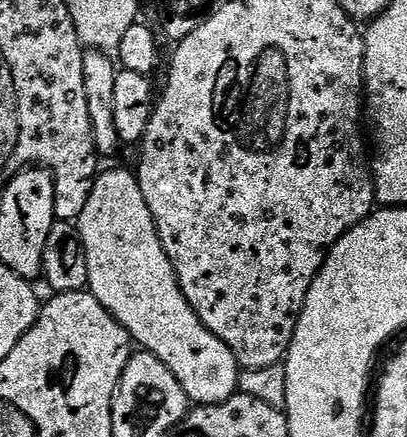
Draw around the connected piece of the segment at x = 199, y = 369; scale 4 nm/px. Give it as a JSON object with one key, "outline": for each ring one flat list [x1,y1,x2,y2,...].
{"outline":[[108,168,105,172,103,169,103,171,97,175,95,182,92,183,92,189,90,190,88,201,86,202,86,210,82,210,78,227,80,227,81,241,79,240,79,243,82,245,82,263,88,268,88,278,86,281,87,291,92,292,94,298,98,298,98,302,102,302,102,306,106,306,106,310,109,314,131,334,133,341,135,341,143,351,158,357,170,370,170,374,174,374,174,378,178,378,178,386,182,386,182,390,188,395,189,401,196,406,221,404,229,400,230,397,237,395,242,371,240,363,234,358,230,346,226,346,226,342,222,342,222,338,218,338,200,321,198,314,192,309,190,302,182,294,180,283,176,280,174,266,170,262,170,258,166,254,166,250,162,246,162,242,156,233,154,218,150,214,150,206,146,206,146,198,142,198,142,186,140,185,137,173,135,171,127,172,124,168]]}

